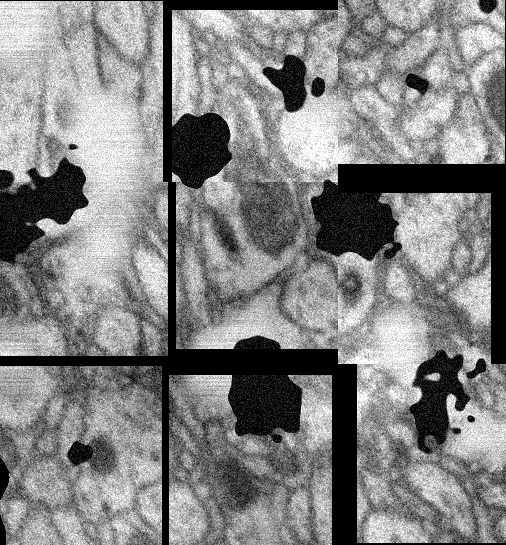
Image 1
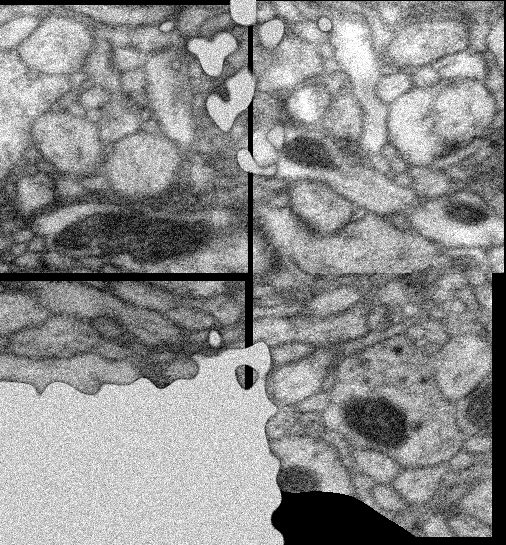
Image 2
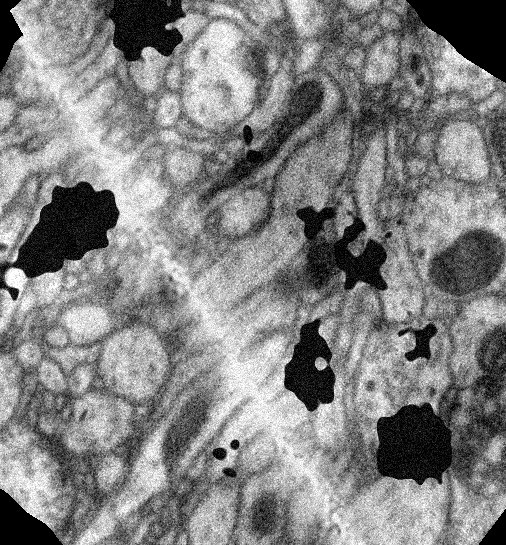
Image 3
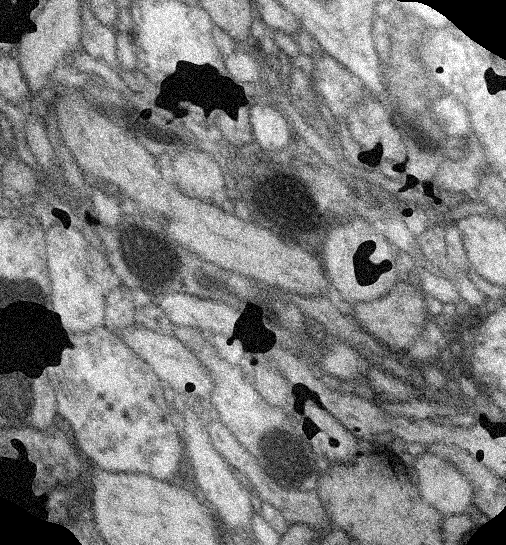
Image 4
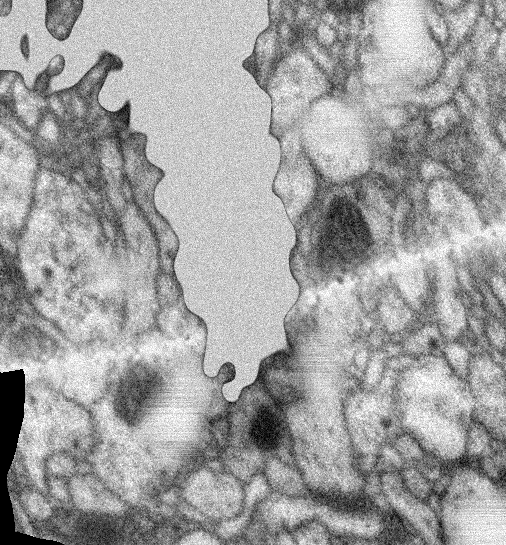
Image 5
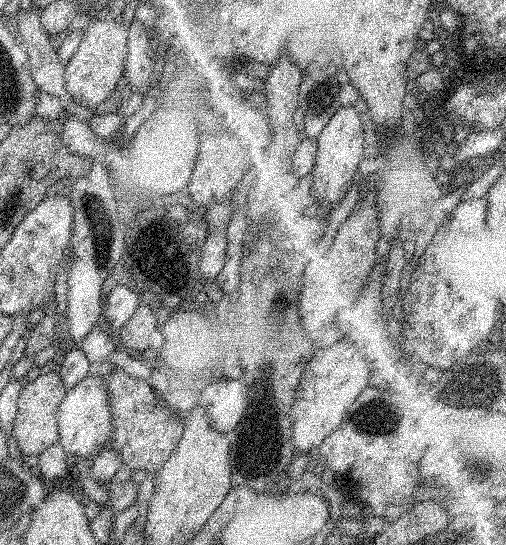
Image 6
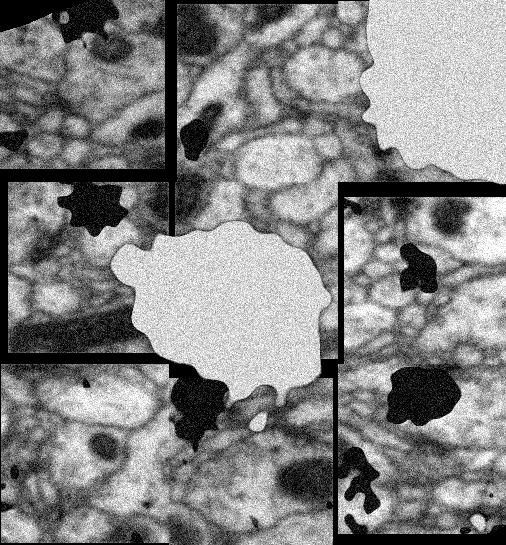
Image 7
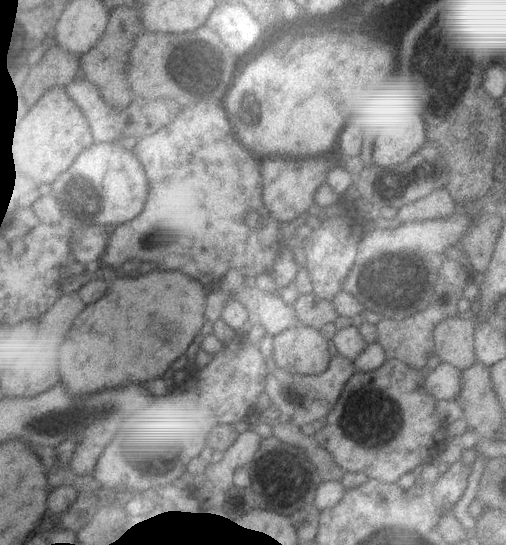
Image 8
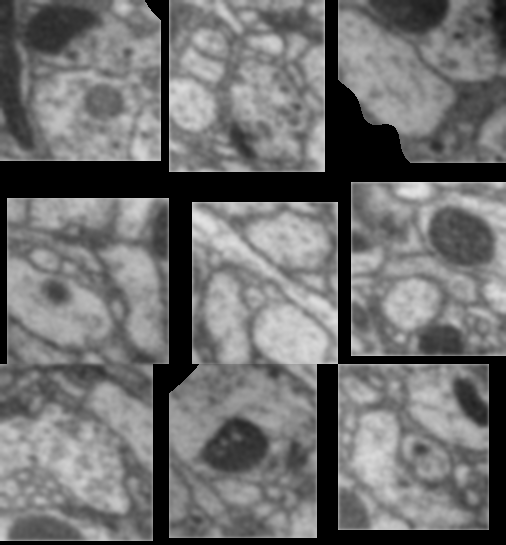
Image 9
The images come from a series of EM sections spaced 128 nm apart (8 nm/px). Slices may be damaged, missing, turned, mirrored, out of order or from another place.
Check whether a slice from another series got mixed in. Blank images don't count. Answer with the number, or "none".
8

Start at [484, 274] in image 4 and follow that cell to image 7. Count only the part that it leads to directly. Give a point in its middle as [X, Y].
[316, 73]

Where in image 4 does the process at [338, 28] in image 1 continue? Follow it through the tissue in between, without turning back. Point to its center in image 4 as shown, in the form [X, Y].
[396, 318]

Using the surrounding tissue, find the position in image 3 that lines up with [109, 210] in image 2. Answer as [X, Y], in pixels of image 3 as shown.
[163, 422]

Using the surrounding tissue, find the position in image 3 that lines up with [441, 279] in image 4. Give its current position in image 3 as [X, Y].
[55, 398]

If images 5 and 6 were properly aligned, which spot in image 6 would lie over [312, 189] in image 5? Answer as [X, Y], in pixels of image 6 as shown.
[198, 198]

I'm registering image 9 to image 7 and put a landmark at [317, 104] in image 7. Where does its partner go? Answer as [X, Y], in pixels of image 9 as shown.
[276, 265]

